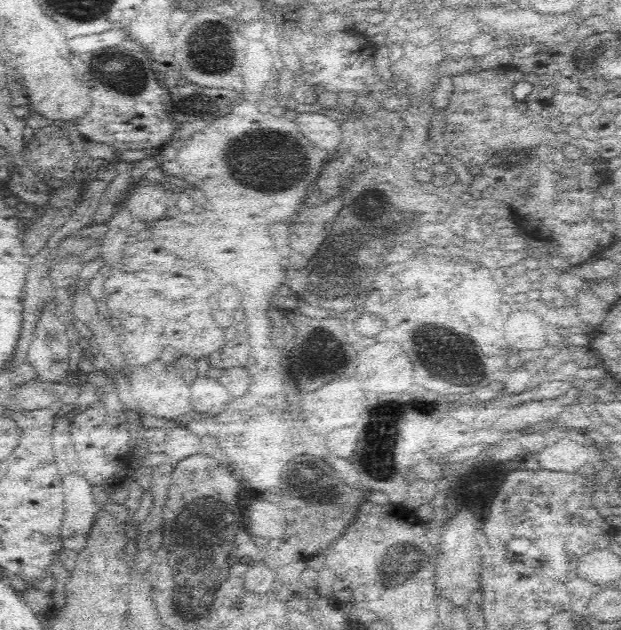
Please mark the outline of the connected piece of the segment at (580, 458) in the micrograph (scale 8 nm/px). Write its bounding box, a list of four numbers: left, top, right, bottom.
[537,441,587,473]

